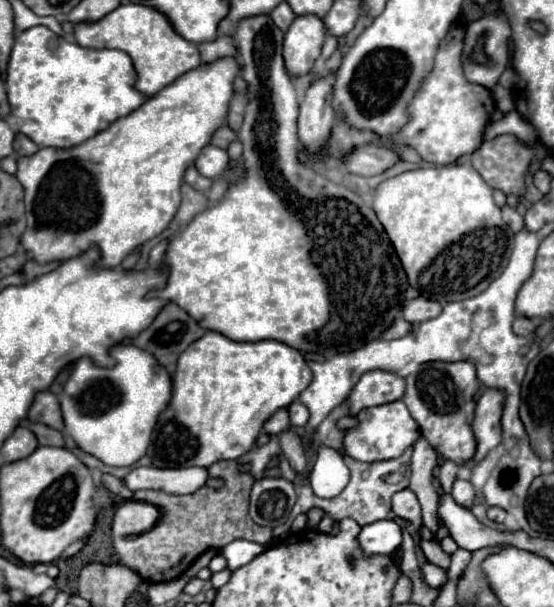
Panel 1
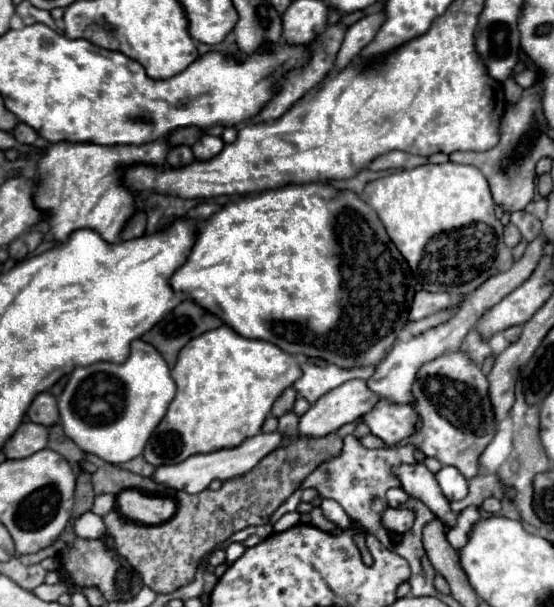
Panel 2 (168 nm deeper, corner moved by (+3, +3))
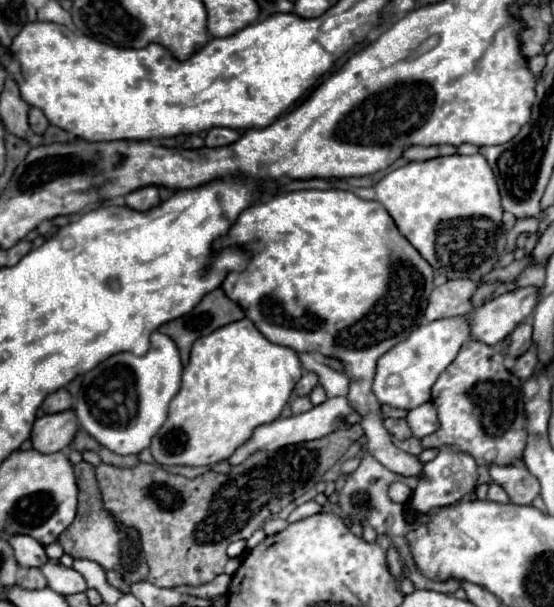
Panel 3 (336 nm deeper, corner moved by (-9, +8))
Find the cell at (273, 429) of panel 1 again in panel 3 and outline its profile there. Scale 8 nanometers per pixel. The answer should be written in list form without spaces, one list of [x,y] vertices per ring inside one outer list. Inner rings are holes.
[[[306,372],[306,374],[298,380],[298,384],[296,384],[296,388],[294,388],[294,394],[306,396],[306,394],[312,392],[312,388],[314,388],[316,384],[318,384],[318,376],[316,376],[314,372]]]

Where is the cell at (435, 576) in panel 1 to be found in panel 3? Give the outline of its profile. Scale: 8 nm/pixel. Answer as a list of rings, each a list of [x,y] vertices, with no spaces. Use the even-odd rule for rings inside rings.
[[[392,482],[390,488],[388,488],[388,496],[390,496],[392,502],[404,504],[410,498],[410,494],[412,494],[412,490],[406,484],[402,484],[402,482]]]

